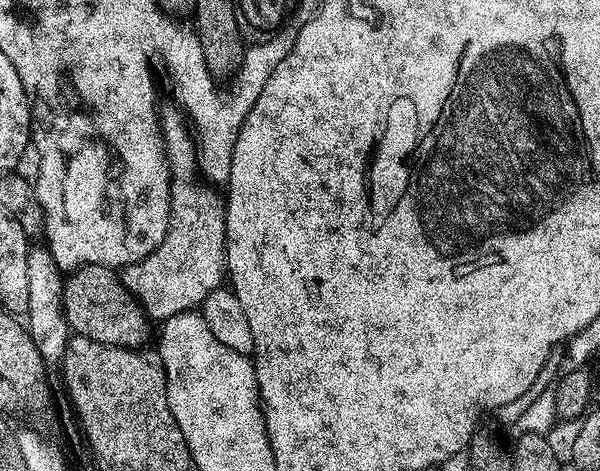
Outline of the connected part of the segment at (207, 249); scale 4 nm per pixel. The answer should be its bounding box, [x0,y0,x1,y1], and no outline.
[117,179,227,322]

